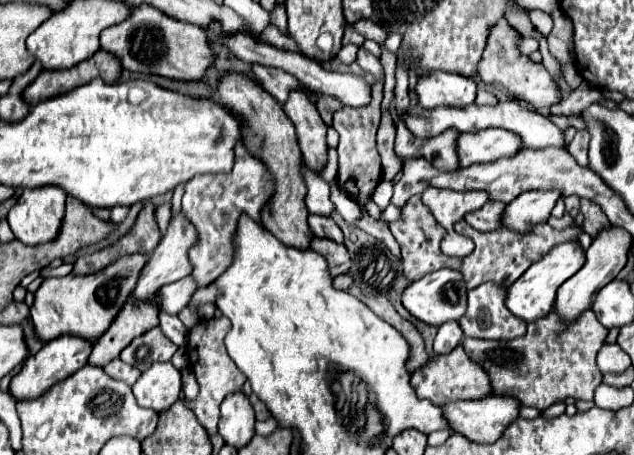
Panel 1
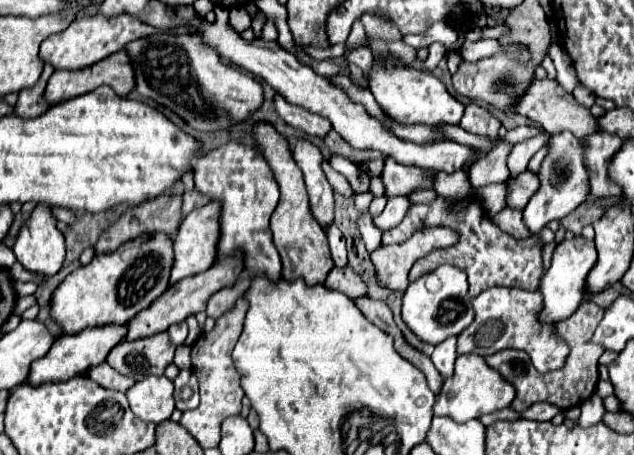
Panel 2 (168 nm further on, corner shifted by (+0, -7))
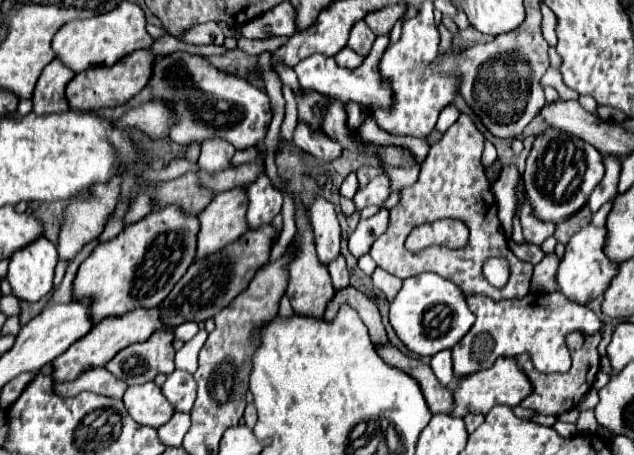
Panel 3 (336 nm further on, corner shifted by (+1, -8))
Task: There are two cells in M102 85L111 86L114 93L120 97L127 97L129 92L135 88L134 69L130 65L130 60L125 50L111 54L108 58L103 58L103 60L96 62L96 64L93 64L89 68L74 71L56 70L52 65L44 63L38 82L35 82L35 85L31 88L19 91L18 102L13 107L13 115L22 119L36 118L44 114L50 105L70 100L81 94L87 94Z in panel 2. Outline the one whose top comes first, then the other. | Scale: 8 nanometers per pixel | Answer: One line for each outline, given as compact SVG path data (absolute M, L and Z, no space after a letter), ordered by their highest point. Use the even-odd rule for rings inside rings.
M125 50L111 54L108 58L103 58L103 60L96 62L96 64L93 64L89 68L74 71L54 69L54 73L50 75L47 82L43 98L46 99L47 104L54 105L64 102L64 100L75 98L75 96L92 92L92 90L102 85L111 86L114 93L120 97L127 97L129 92L135 88L134 69L130 65L130 60Z
M44 63L42 73L38 82L31 88L25 88L18 93L18 99L13 107L13 115L22 119L31 119L40 116L48 110L50 104L46 103L46 99L43 98L45 88L47 88L47 82L50 75L54 73L52 65Z

